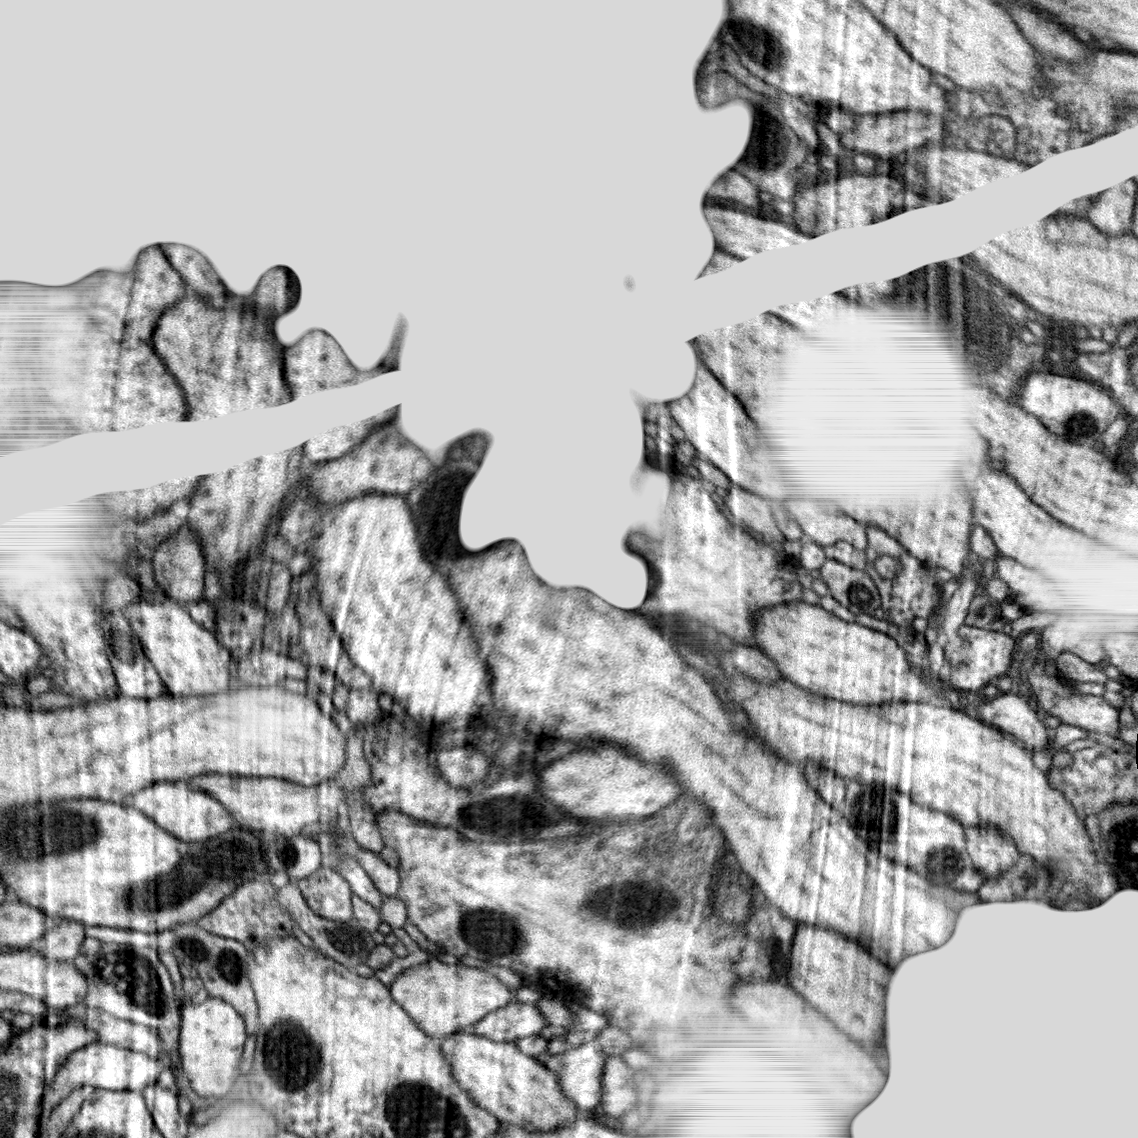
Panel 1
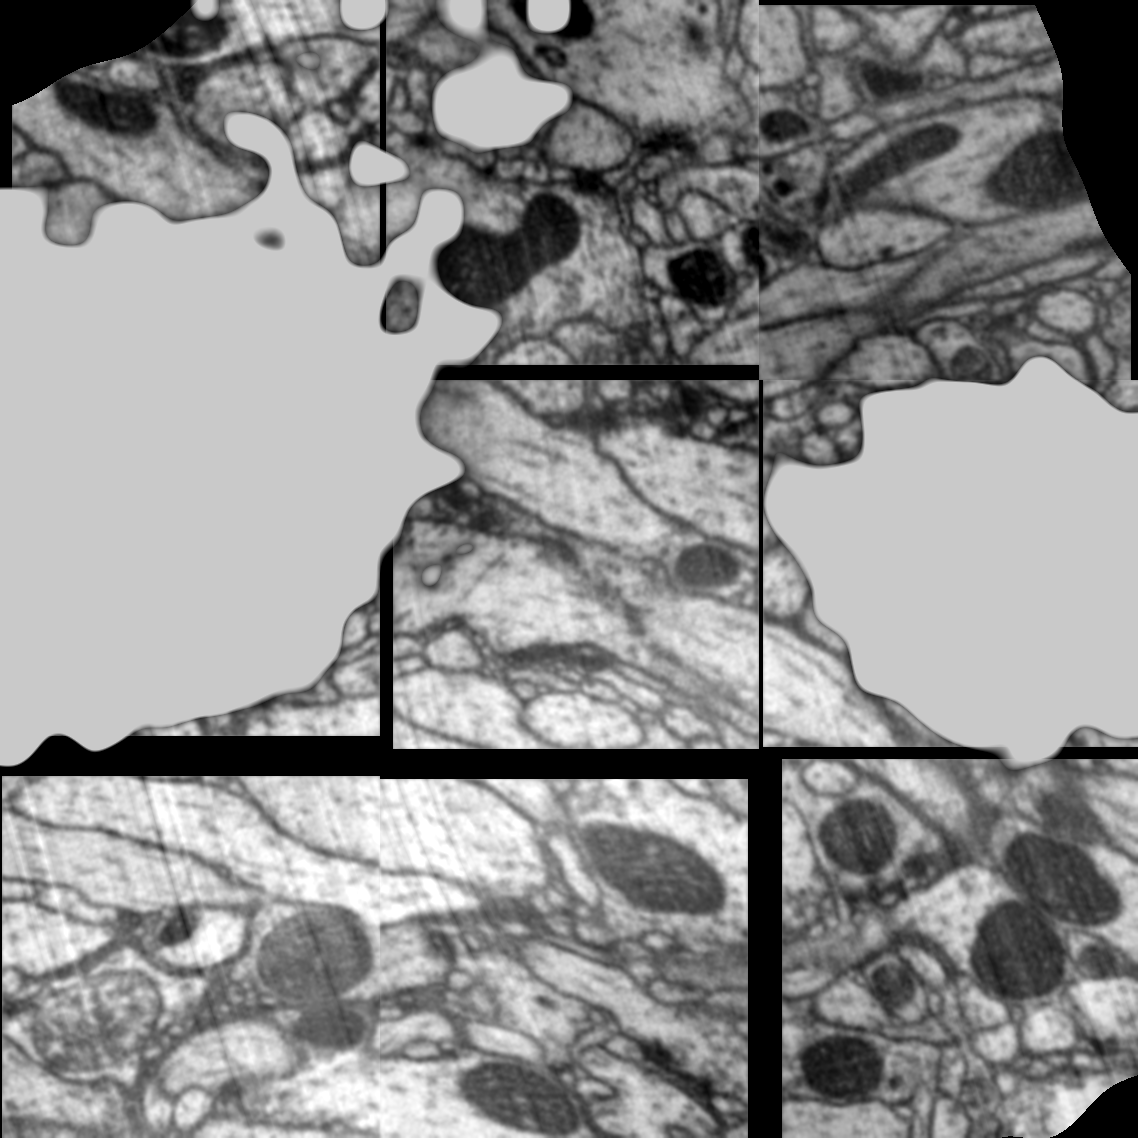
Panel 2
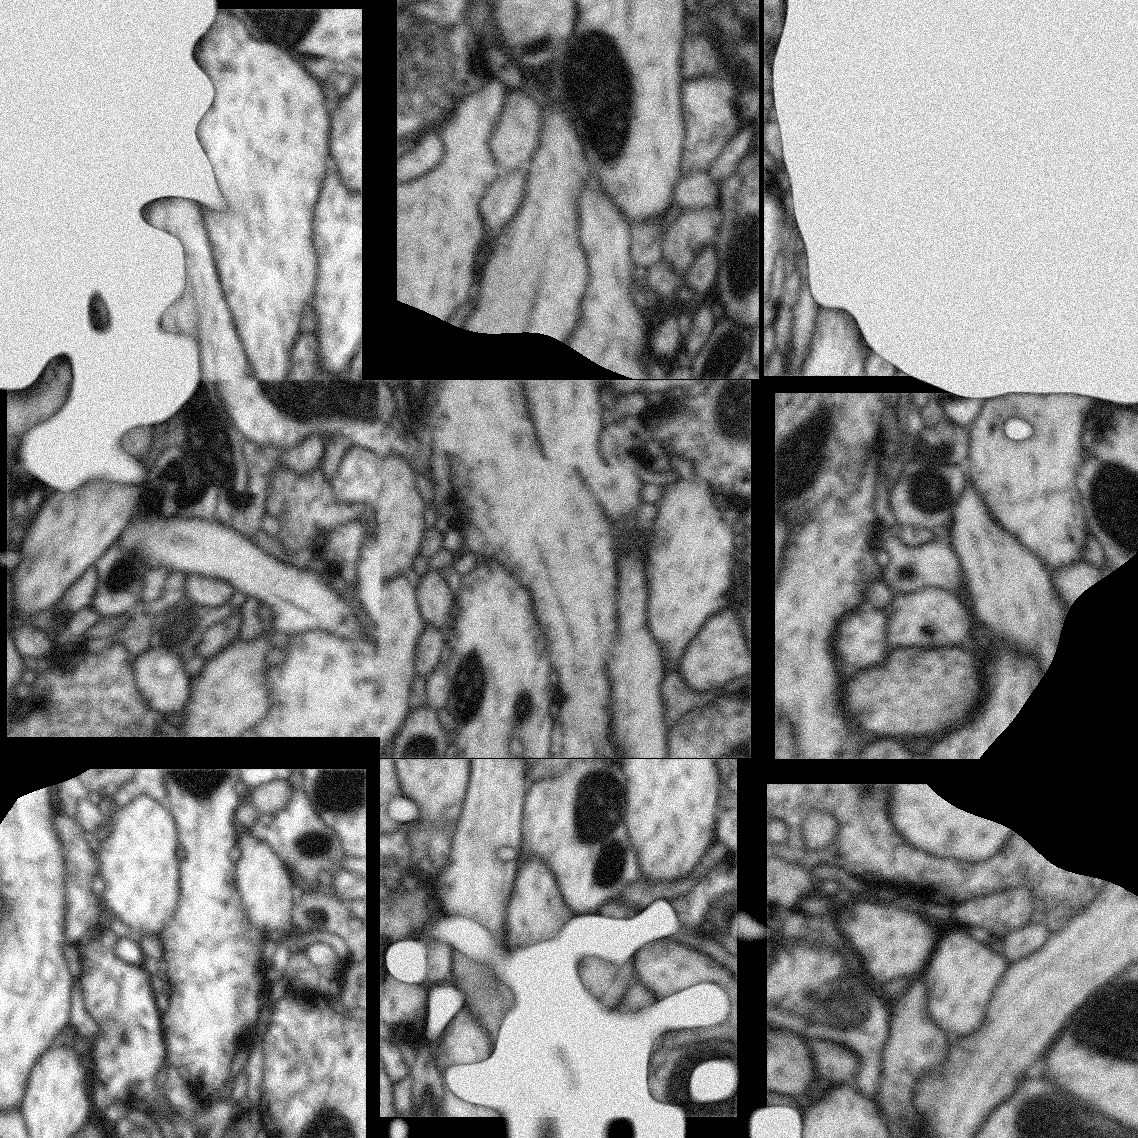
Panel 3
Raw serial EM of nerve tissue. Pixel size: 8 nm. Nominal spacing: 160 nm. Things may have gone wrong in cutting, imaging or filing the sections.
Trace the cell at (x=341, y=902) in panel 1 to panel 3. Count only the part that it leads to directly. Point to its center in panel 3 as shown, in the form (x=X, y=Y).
(x=204, y=592)

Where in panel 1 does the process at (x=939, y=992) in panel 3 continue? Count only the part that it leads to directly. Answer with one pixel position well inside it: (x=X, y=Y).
(x=12, y=651)

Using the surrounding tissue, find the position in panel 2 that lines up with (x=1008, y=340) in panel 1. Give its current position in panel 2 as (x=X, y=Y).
(x=260, y=971)

